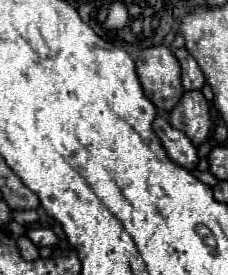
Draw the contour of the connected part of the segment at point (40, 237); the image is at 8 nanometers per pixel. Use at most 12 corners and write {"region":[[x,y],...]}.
{"region":[[35,228],[27,232],[37,248],[55,246],[53,230]]}

